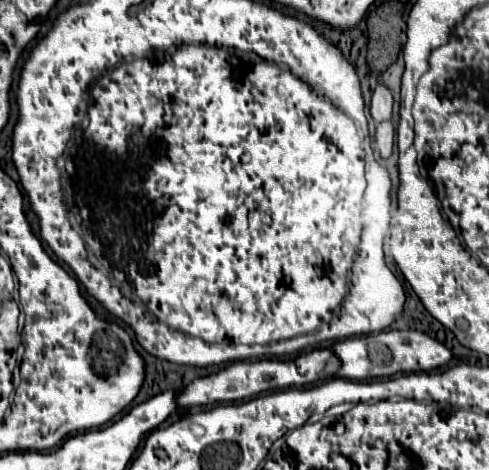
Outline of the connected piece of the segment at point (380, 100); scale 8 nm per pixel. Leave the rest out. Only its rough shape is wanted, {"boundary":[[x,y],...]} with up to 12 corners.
{"boundary":[[376,86],[370,116],[376,124],[392,120],[392,94]]}

